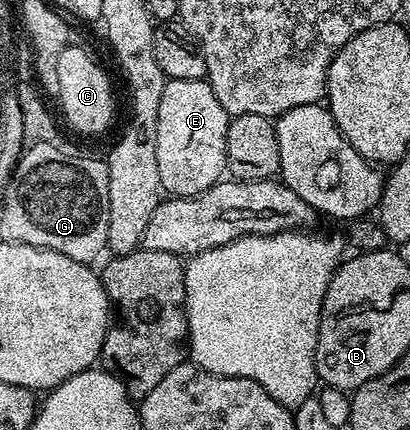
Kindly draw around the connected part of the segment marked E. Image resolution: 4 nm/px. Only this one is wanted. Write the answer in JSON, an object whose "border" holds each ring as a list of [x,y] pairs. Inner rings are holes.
{"border":[[[166,79],[163,86],[163,98],[159,98],[159,126],[157,127],[155,158],[159,162],[161,187],[170,197],[198,196],[200,192],[207,190],[226,175],[225,155],[230,119],[229,113],[223,110],[219,98],[215,98],[208,79]]]}

